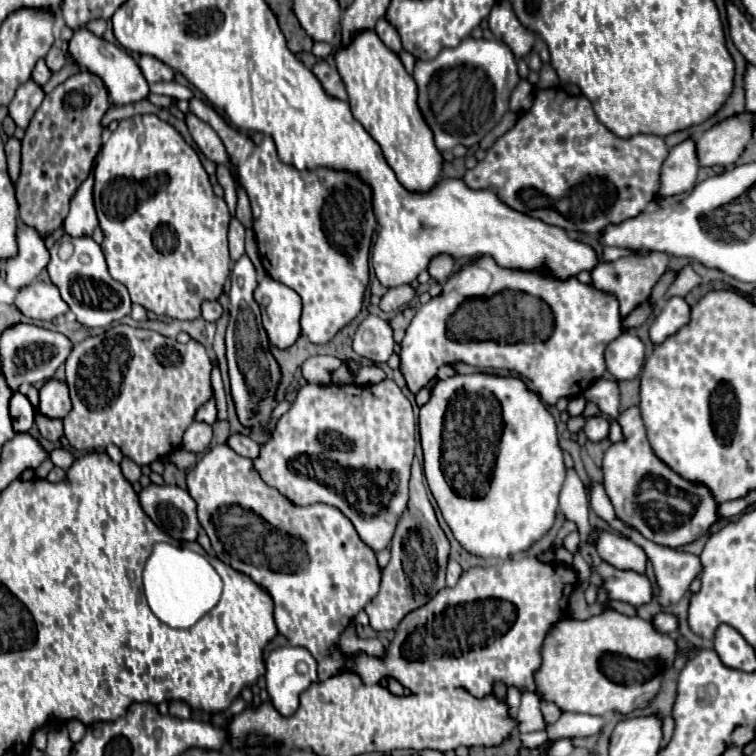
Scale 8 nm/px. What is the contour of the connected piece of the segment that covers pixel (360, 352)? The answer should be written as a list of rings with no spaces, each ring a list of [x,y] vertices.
[[[368,315],[354,333],[352,349],[358,357],[370,359],[372,363],[386,363],[394,349],[394,337],[388,321]]]

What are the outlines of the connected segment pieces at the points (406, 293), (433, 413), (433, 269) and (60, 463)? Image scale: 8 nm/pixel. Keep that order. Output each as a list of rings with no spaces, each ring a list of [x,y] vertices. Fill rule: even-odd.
[[[400,285],[400,287],[388,289],[380,301],[380,309],[382,311],[398,311],[406,303],[410,303],[414,299],[414,295],[416,295],[416,289],[412,289],[412,285]]]
[[[478,373],[438,381],[432,389],[432,399],[420,409],[420,439],[428,487],[444,521],[470,555],[508,559],[528,551],[554,525],[558,493],[566,475],[562,449],[558,447],[556,421],[542,405],[540,397],[520,379]]]
[[[436,255],[428,265],[430,277],[436,279],[440,285],[446,283],[446,279],[452,275],[452,269],[454,269],[454,259],[448,255]]]
[[[63,447],[52,451],[50,459],[56,467],[60,467],[64,470],[68,470],[75,461],[75,457]]]

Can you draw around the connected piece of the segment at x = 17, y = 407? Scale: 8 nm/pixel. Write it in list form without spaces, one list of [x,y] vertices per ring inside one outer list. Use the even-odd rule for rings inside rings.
[[[14,393],[10,401],[10,415],[12,415],[12,425],[16,433],[26,433],[32,423],[34,423],[34,407],[30,405],[28,397],[22,393]]]

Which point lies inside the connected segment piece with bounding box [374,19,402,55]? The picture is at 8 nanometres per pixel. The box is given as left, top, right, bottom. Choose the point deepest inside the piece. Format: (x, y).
(387, 33)

